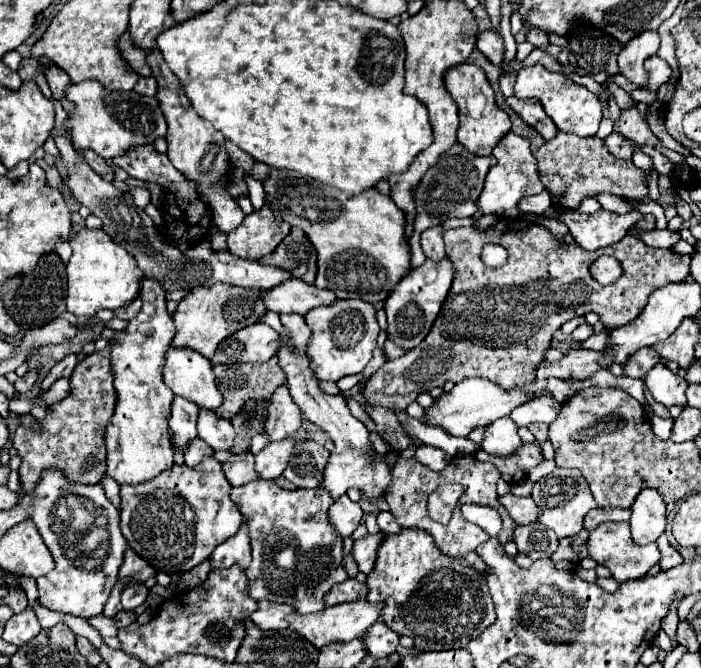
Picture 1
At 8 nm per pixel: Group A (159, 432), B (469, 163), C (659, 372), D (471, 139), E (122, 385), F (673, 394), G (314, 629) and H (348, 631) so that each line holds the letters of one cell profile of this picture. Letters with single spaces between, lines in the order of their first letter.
A E
B
C F
D
G H

